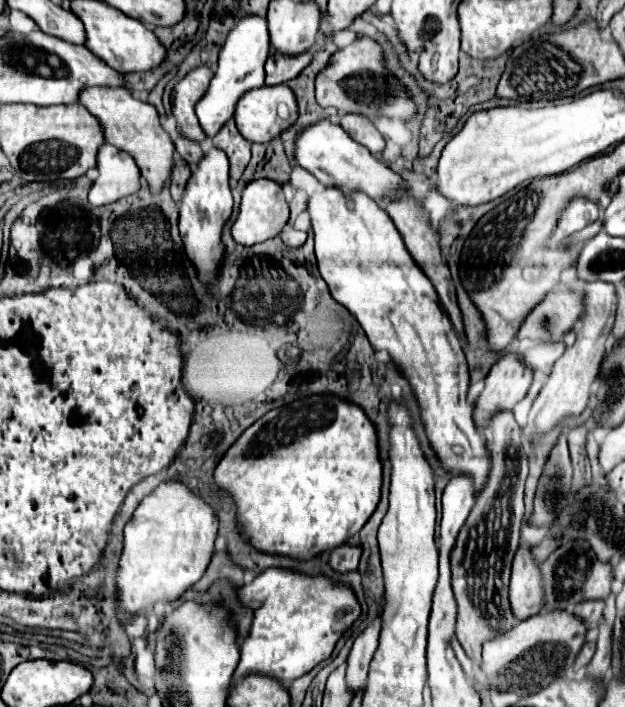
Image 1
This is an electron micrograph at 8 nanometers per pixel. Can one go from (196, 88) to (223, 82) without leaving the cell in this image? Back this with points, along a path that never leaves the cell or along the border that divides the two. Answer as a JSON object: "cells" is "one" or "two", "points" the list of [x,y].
{"cells":"two","points":[[207,137],[200,125],[195,108],[200,99],[206,96],[206,91],[214,78],[215,72]]}

